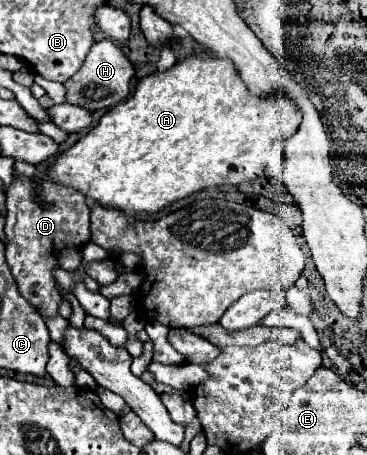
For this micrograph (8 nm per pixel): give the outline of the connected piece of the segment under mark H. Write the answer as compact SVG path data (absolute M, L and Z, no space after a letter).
M104 39L104 41L98 41L90 49L80 71L70 81L64 83L64 87L68 91L66 99L74 105L84 105L84 109L88 109L88 111L110 109L110 107L122 103L130 95L132 77L134 77L134 67L132 67L130 59L122 53L122 49L114 41Z

